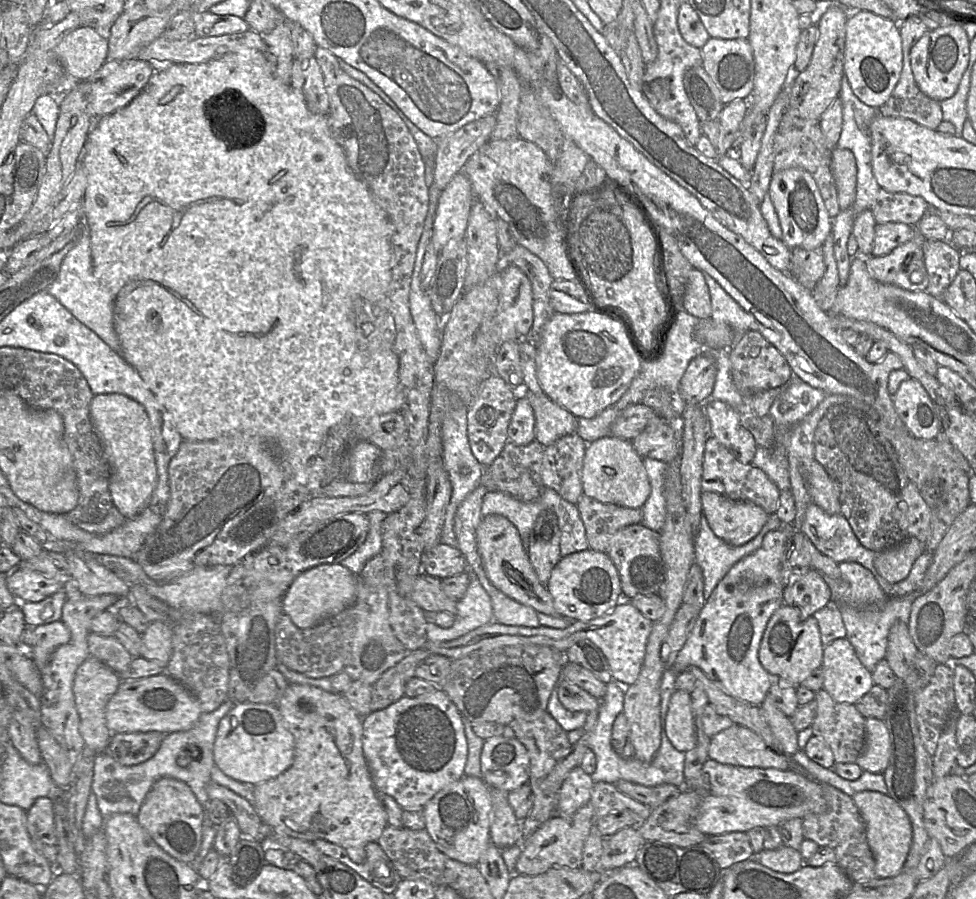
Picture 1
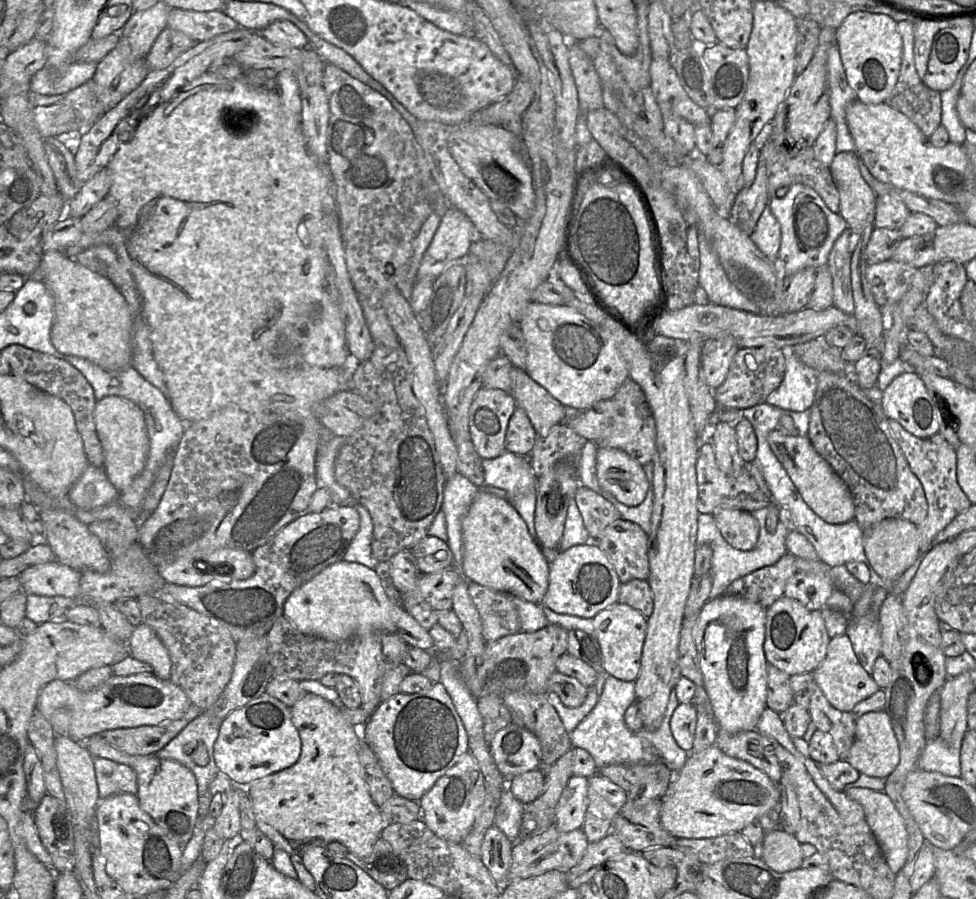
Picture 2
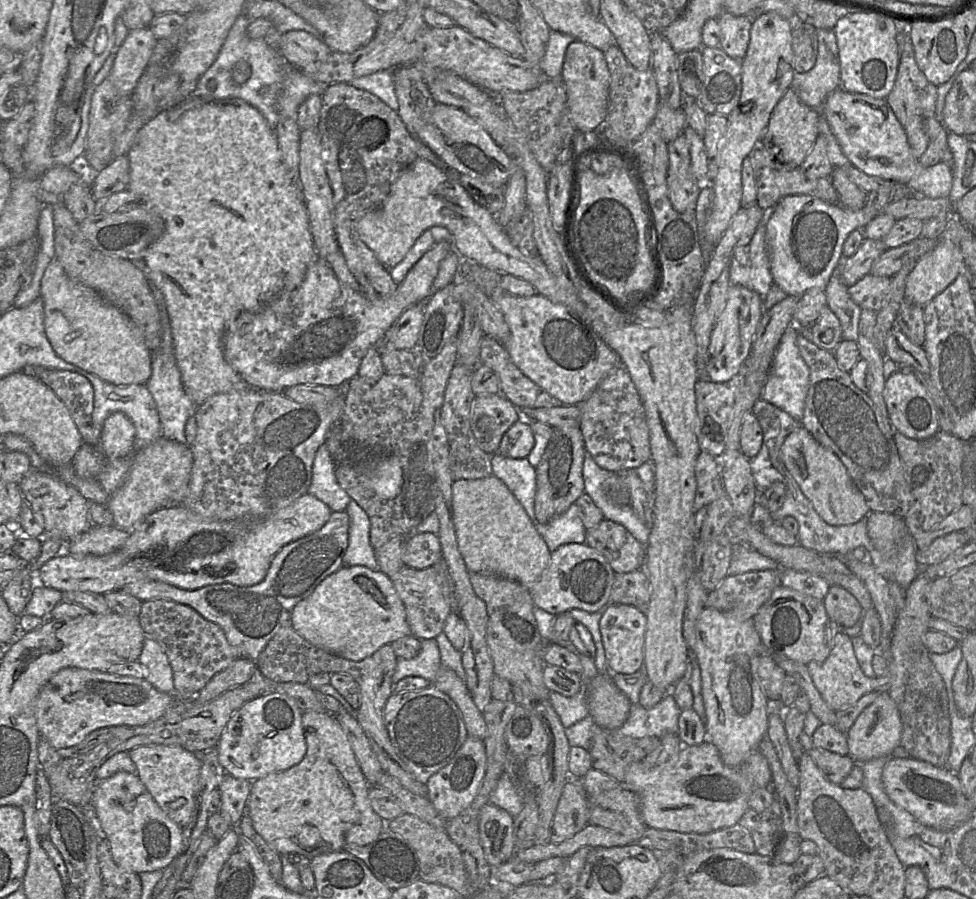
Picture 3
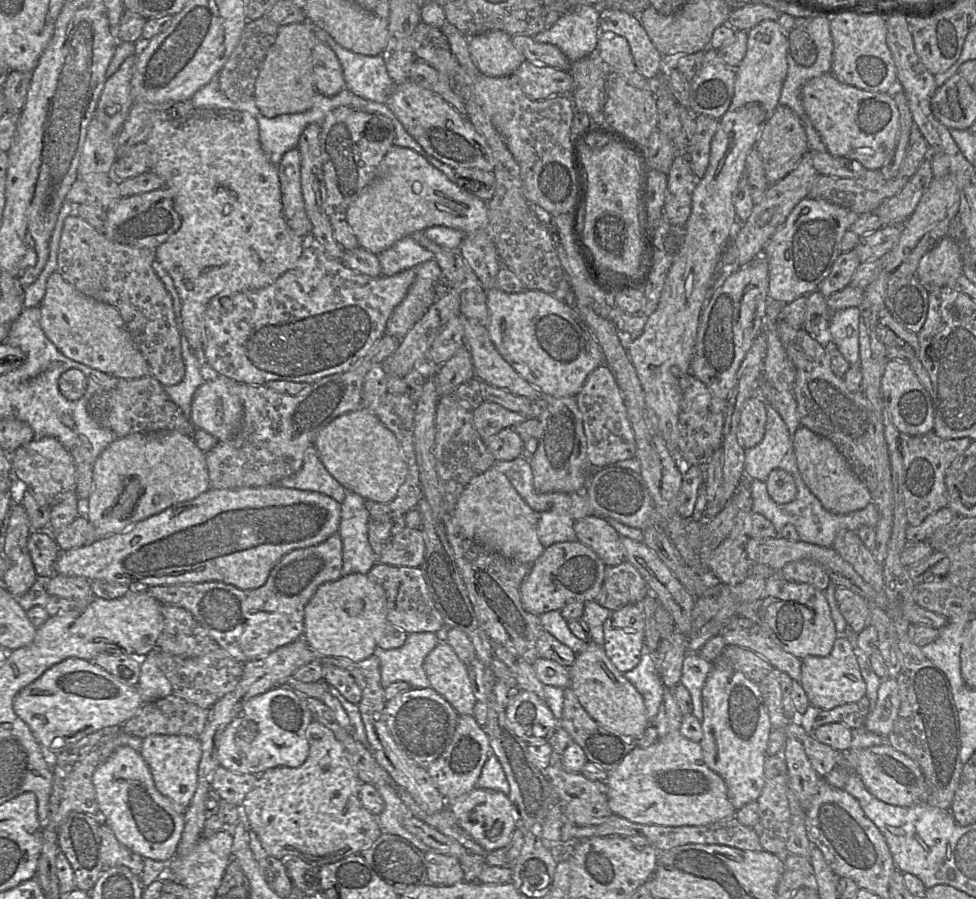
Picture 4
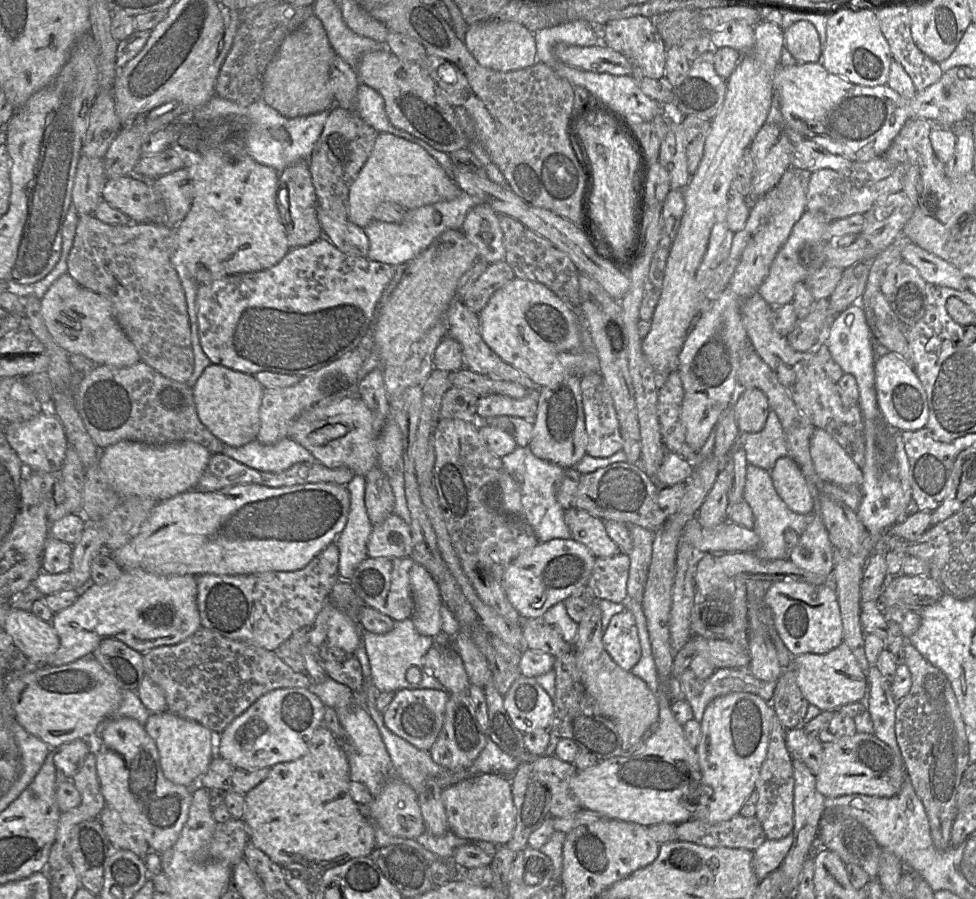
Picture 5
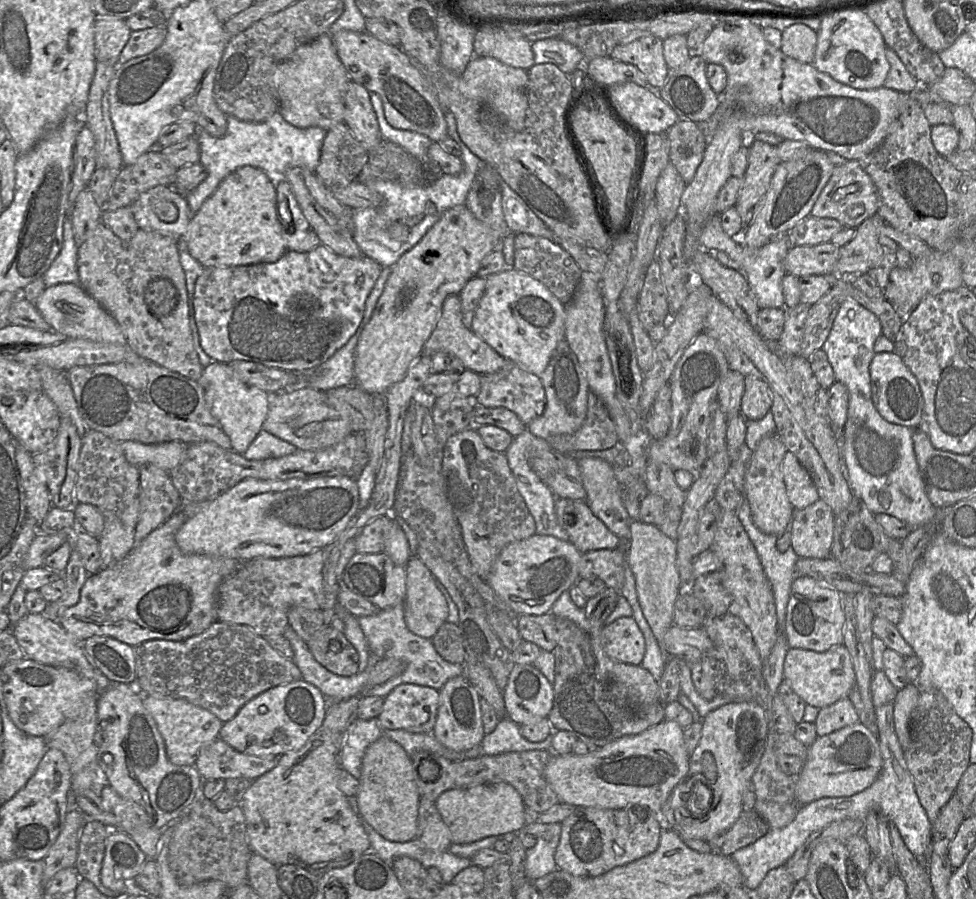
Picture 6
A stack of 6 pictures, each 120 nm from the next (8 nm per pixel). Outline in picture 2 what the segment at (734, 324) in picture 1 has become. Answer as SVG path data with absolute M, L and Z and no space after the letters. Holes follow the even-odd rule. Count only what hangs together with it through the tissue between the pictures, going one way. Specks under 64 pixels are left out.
M698 232L698 243L699 243L699 284L704 288L707 293L708 300L710 303L726 306L729 308L753 313L760 314L756 304L750 301L744 296L728 279L719 259L710 243L710 241Z

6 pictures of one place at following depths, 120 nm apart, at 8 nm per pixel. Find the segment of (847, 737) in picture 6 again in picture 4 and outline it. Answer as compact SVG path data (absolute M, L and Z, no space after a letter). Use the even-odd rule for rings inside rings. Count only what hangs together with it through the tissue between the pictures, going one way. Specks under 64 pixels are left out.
M889 743L842 753L848 769L855 769L868 791L879 800L902 807L927 801L928 786L919 764Z

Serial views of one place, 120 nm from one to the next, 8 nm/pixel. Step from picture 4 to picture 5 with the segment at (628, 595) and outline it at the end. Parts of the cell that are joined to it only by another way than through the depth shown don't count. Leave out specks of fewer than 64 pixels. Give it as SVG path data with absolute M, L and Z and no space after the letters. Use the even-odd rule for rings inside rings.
M620 552L612 557L598 557L587 585L597 599L623 603L628 596L629 570L629 554Z

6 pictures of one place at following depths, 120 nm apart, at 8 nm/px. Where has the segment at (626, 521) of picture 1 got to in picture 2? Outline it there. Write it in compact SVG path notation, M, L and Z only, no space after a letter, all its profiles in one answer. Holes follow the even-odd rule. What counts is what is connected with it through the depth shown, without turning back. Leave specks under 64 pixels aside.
M584 486L578 487L574 499L590 541L595 541L609 524L620 518L611 502Z

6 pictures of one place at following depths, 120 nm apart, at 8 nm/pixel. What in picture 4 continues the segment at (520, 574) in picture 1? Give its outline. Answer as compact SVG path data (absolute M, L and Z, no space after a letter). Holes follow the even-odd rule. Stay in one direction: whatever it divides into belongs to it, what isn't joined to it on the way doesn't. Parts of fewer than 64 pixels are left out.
M494 466L467 483L456 503L453 516L467 539L515 561L532 565L545 549L537 534L539 513L525 502L505 474Z

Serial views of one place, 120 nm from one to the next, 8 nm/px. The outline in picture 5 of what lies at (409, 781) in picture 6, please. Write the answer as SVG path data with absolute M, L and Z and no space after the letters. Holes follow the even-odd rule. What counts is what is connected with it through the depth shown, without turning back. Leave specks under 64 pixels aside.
M399 777L390 778L368 806L369 820L390 836L417 839L426 833L417 794Z

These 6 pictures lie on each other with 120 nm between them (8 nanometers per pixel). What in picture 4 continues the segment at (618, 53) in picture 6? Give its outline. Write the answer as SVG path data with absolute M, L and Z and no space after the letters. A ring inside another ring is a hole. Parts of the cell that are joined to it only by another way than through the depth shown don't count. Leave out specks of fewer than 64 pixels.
M607 8L600 12L599 25L604 35L619 35L628 41L633 61L642 75L654 78L662 71L663 57L649 38L639 16Z

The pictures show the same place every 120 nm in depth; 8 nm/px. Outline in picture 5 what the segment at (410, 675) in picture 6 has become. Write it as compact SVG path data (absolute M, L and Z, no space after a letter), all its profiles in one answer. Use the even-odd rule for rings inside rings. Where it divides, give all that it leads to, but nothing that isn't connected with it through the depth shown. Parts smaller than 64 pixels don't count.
M410 618L395 621L392 630L385 634L362 629L362 639L369 659L371 683L376 690L396 692L400 689L443 689L442 684L434 676L428 675L422 666L422 657L433 645L434 638L419 634ZM412 666L420 669L421 681L418 683L410 683L406 679L406 672Z

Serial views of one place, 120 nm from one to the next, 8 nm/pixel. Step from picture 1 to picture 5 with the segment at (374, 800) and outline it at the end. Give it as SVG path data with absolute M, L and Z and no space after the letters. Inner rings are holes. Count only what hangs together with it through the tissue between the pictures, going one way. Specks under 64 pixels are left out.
M320 725L314 731L303 757L275 764L268 776L245 795L243 821L248 829L249 840L280 866L298 863L317 871L325 871L354 858L370 856L376 848L374 828L352 799L350 781L346 752L332 732Z

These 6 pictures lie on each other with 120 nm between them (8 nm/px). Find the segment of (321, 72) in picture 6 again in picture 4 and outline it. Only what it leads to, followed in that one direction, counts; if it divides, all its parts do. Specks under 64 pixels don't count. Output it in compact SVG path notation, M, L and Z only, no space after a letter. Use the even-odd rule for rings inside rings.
M301 23L281 25L274 43L269 48L255 81L254 99L266 117L285 113L304 112L311 108L318 92L313 81L312 50L316 42L313 25Z

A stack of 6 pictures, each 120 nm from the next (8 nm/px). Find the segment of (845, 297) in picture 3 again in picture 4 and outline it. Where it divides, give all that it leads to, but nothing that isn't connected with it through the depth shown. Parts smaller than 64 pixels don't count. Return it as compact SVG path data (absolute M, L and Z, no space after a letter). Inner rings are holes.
M847 307L832 312L829 324L831 340L850 365L859 363L859 322L859 308Z

